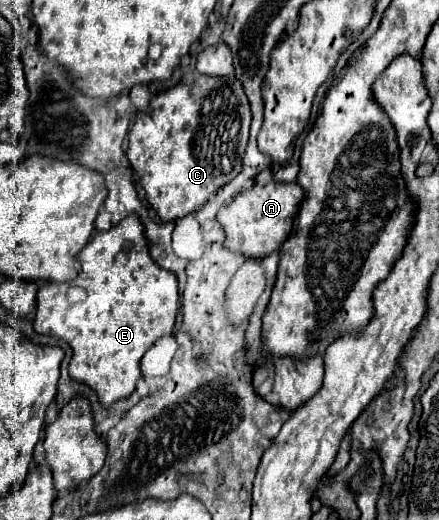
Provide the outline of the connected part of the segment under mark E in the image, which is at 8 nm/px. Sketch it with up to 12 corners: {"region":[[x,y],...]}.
{"region":[[128,215],[46,281],[34,331],[72,347],[100,405],[172,333],[178,279]]}

